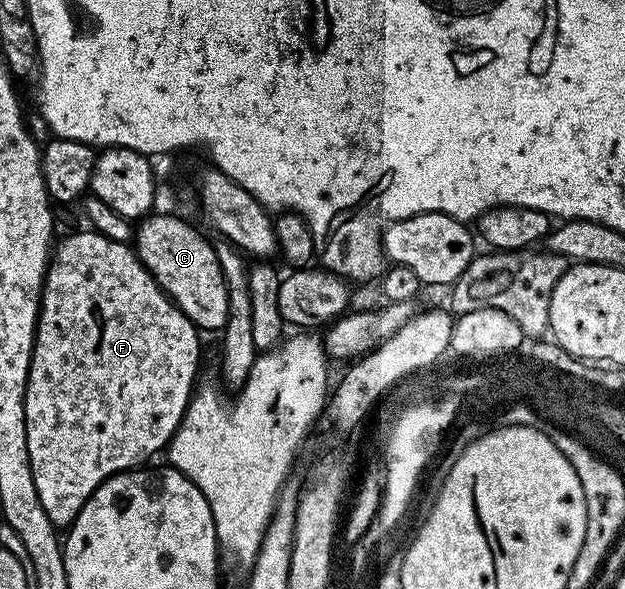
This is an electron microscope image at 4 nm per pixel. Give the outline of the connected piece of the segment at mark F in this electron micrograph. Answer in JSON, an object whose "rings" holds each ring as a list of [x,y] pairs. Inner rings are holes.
{"rings":[[[93,229],[86,231],[78,231],[75,235],[70,235],[67,239],[59,238],[56,246],[53,248],[50,265],[46,268],[46,280],[42,286],[42,304],[38,307],[38,327],[34,330],[34,352],[30,358],[30,372],[28,373],[28,381],[26,382],[26,400],[24,401],[24,413],[26,414],[26,432],[28,433],[28,457],[32,465],[32,481],[36,481],[36,493],[40,493],[40,505],[44,505],[44,509],[48,513],[48,517],[54,526],[59,529],[69,528],[73,523],[74,518],[80,513],[80,509],[88,501],[88,497],[92,497],[92,493],[106,479],[111,479],[113,475],[119,475],[121,471],[132,471],[143,466],[145,459],[150,459],[158,450],[165,448],[170,440],[174,437],[174,432],[177,431],[179,425],[182,424],[182,416],[186,414],[186,408],[190,406],[192,392],[194,387],[194,378],[198,375],[198,354],[201,353],[202,347],[198,344],[198,335],[200,336],[199,328],[194,326],[194,323],[175,303],[167,297],[162,286],[154,280],[152,273],[148,273],[148,269],[138,259],[137,250],[129,242],[121,243],[118,240],[110,240],[109,237],[102,235],[100,232]]]}

